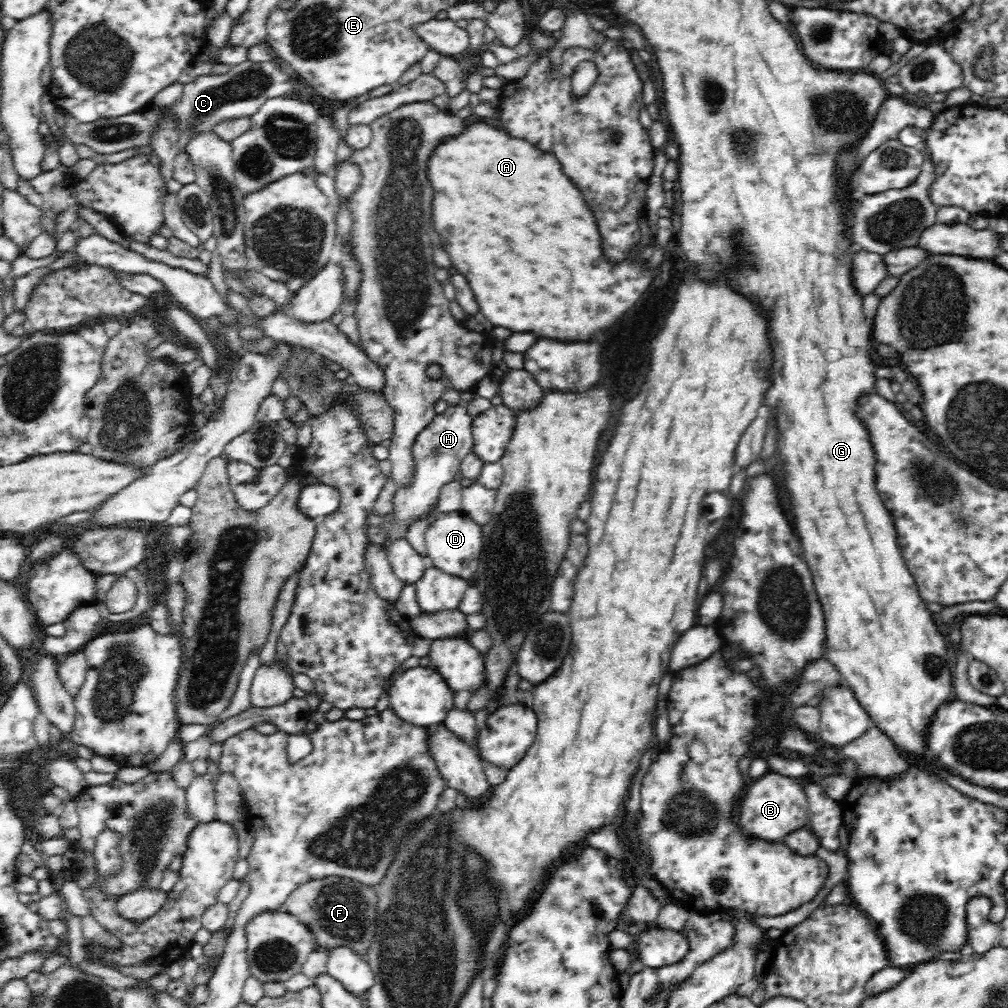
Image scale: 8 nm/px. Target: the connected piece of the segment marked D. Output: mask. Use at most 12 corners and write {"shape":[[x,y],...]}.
{"shape":[[440,512],[425,532],[427,561],[473,581],[482,524]]}

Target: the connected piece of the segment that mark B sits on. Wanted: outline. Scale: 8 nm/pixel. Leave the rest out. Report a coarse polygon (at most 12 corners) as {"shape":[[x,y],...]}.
{"shape":[[772,771],[742,799],[740,827],[766,841],[803,828],[804,786]]}

